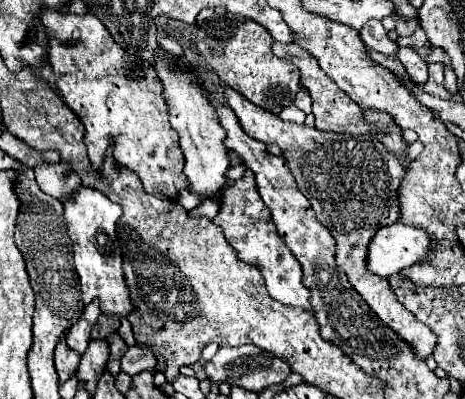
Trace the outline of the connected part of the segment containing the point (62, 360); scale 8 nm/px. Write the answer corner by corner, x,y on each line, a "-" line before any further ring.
63,335
59,345
55,347
55,367
59,373
59,381
65,381
75,373
75,369
79,367
79,357
81,357
79,353
75,353
73,349
67,349
65,335

